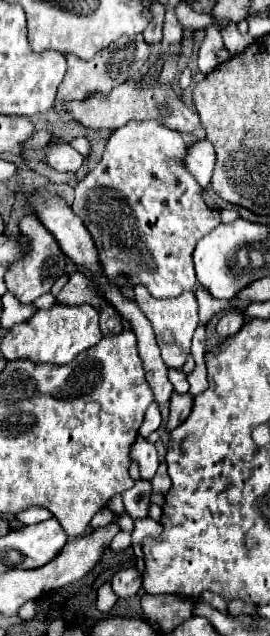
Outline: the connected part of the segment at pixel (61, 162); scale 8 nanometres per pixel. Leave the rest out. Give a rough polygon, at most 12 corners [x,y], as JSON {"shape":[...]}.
{"shape":[[58,143],[46,151],[46,163],[62,173],[76,173],[84,157]]}

